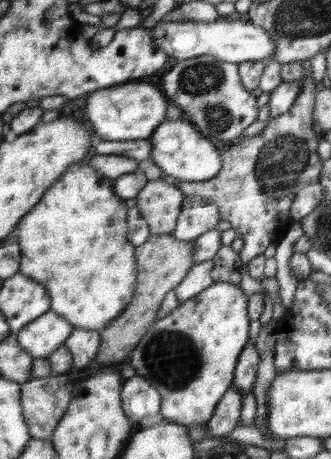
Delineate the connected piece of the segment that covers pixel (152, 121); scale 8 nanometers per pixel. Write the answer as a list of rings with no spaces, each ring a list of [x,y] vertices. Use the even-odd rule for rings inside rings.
[[[138,81],[137,83],[109,86],[99,88],[88,95],[82,112],[84,112],[85,119],[93,125],[96,135],[100,135],[102,140],[148,140],[156,133],[158,127],[168,120],[166,117],[168,99],[162,95],[162,91],[156,85],[150,85],[150,83]]]

